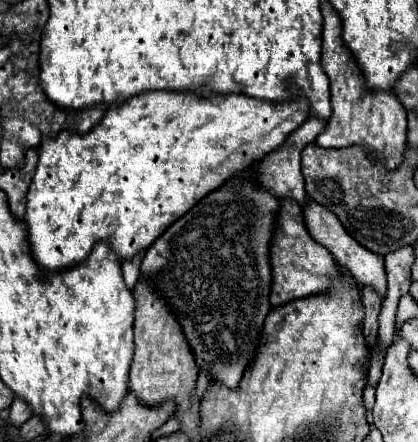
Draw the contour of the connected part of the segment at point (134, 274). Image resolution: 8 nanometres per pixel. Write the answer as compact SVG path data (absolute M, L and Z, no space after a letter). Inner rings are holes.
M142 250L138 256L132 256L128 262L124 260L122 262L122 272L124 272L124 280L126 280L126 286L132 290L134 284L138 282L138 268L140 268L140 262L142 262L142 256L144 256L146 250Z

